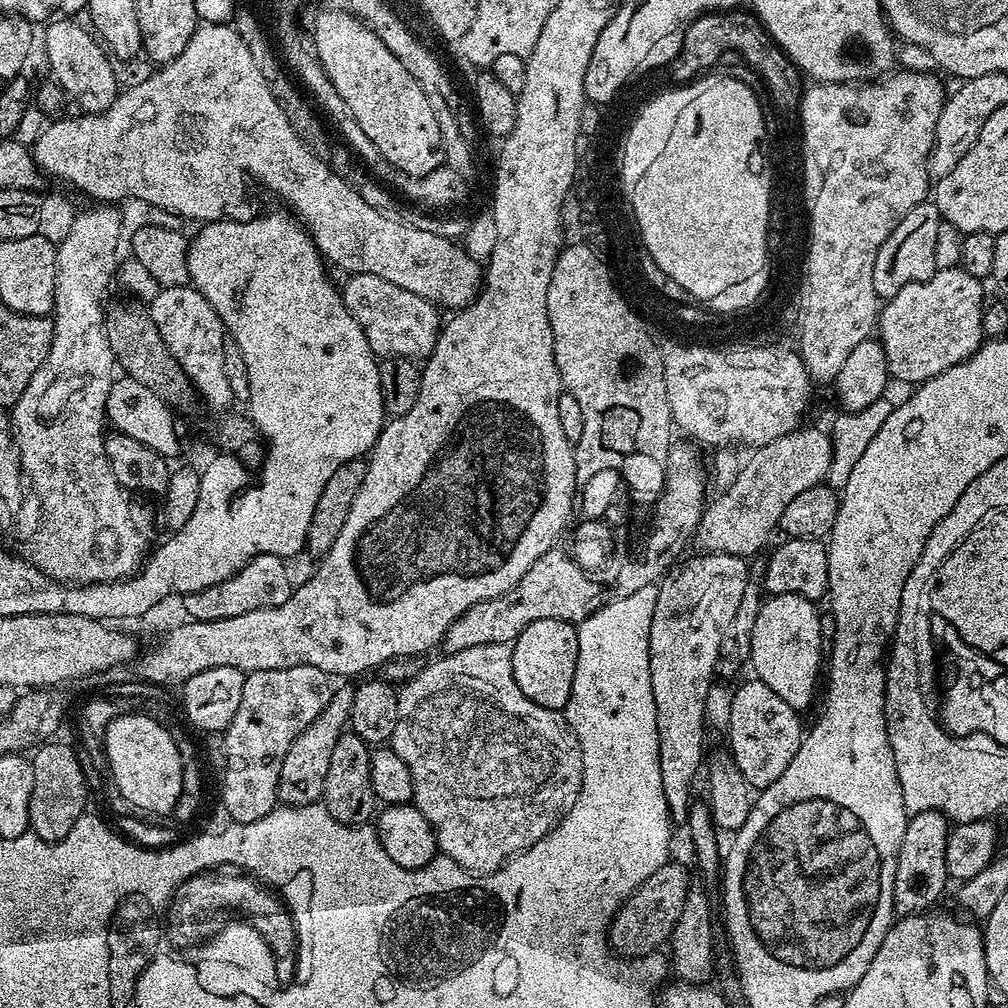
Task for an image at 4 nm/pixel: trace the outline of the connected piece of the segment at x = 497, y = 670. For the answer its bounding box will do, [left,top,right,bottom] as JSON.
[390,644,582,876]

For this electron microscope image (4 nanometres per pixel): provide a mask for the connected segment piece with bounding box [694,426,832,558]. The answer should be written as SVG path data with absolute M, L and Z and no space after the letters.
M801 426L797 428L796 431L786 434L782 438L774 438L774 442L770 442L766 446L755 449L751 455L752 457L750 457L748 461L745 459L743 463L741 463L740 472L734 478L734 482L727 485L727 487L721 491L724 493L722 493L713 504L711 501L711 503L705 507L702 518L700 519L700 525L698 525L694 533L694 544L697 544L697 546L700 547L697 549L703 550L705 553L725 552L728 555L751 558L750 556L754 555L755 552L771 538L772 531L775 533L777 529L779 529L782 510L786 510L786 505L798 494L802 494L802 490L810 490L810 486L825 483L828 471L830 470L830 462L832 461L832 437L827 431L825 431L825 429L823 432L820 428L807 428L807 426Z

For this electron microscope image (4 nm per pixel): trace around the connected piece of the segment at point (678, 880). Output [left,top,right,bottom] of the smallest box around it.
[608,862,689,958]

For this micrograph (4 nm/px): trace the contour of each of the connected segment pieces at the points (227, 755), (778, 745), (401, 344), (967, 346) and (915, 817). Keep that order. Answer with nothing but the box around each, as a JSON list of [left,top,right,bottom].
[[220,666,330,824],[726,678,802,790],[342,274,442,360],[878,266,986,386],[892,810,950,917]]

